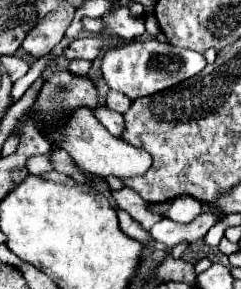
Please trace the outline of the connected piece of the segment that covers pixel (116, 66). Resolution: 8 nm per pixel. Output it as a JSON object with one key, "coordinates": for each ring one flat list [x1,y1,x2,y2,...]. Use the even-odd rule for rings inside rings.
{"coordinates":[[132,39,126,43,118,43,114,47,108,47,102,59,102,77,106,79,110,89,120,91,134,101,138,97,146,97,156,91,168,89,172,83,180,83,188,77,194,77,204,67,206,67,206,59,202,53,174,47,158,39]]}

